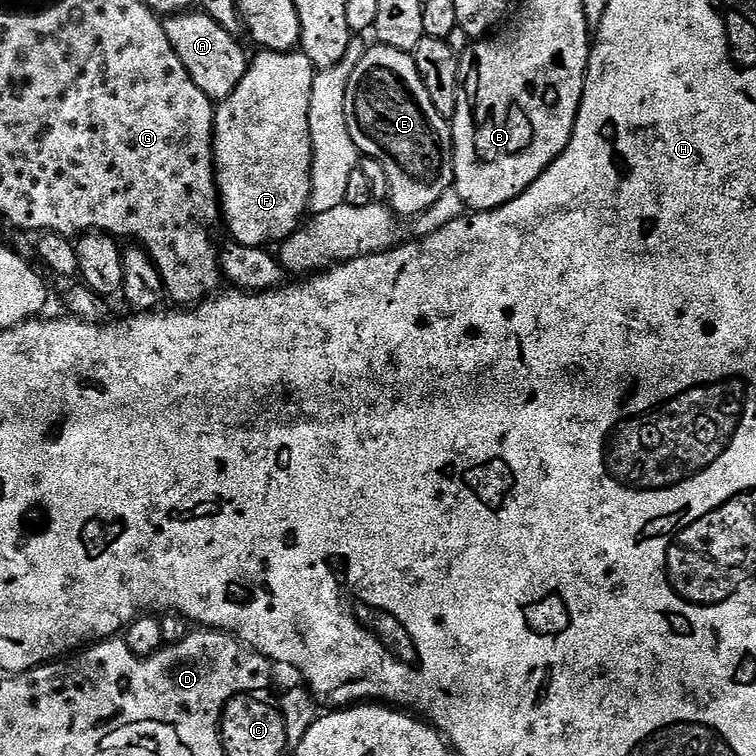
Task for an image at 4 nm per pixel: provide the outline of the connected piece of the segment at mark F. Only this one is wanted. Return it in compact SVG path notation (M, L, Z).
M260 50L257 53L247 61L245 76L237 88L215 105L211 147L222 224L228 227L228 236L233 241L248 247L268 246L271 240L285 240L301 227L309 211L312 150L308 117L311 87L318 71L310 58L299 50Z

